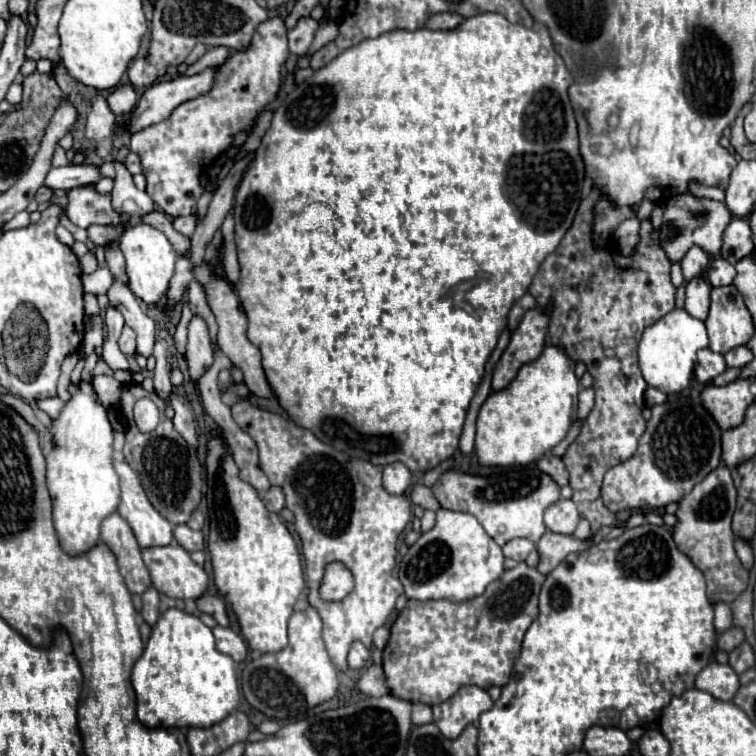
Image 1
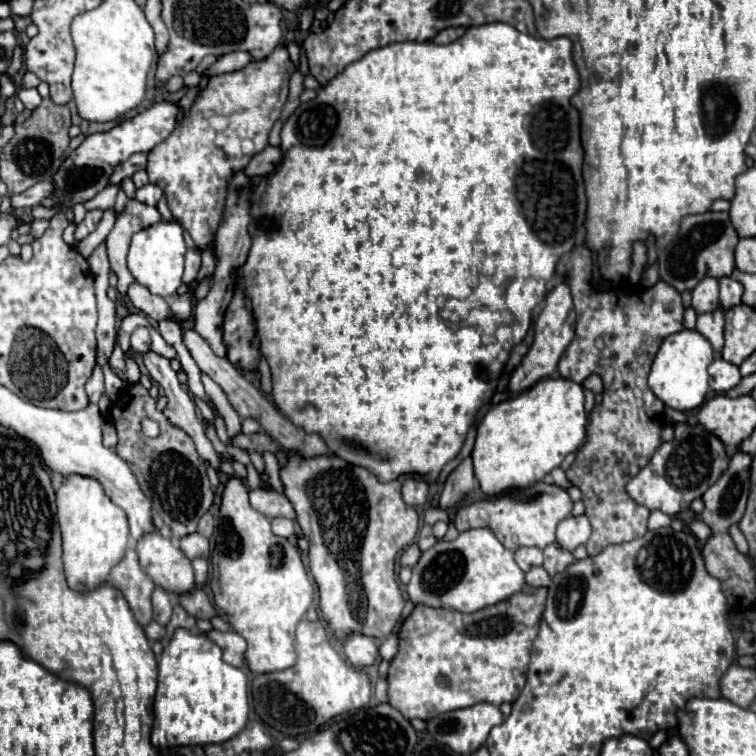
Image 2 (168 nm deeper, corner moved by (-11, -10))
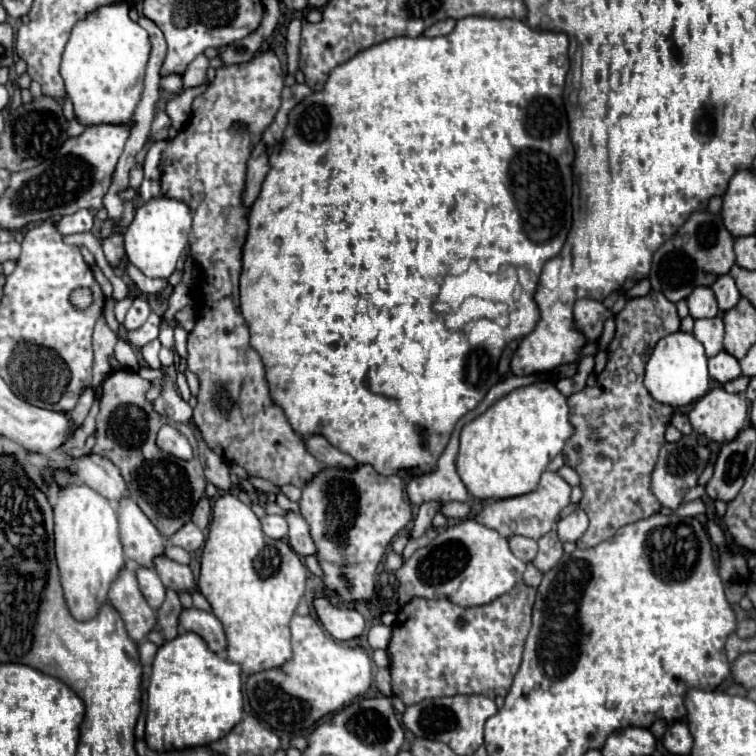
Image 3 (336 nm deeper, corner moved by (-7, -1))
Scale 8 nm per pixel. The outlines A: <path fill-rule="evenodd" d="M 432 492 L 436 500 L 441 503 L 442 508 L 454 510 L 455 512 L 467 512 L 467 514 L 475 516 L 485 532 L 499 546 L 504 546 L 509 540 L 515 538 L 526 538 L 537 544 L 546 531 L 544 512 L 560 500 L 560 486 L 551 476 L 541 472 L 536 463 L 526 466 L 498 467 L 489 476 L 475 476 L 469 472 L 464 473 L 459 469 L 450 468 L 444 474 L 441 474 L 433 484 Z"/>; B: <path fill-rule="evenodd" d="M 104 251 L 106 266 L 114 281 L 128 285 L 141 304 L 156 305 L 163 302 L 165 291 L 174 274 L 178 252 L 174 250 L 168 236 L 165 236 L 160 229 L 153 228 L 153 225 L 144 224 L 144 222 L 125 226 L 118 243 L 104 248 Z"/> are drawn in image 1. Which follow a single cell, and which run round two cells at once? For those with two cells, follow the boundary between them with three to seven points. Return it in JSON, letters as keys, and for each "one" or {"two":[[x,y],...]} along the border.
{"A":"one","B":{"two":[[118,243],[118,248],[124,258],[128,284]]}}

